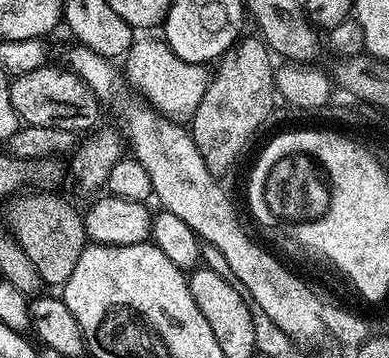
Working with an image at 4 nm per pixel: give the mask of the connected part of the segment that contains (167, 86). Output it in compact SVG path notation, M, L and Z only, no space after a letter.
M160 37L156 39L133 38L132 47L127 55L123 56L122 69L126 75L128 73L127 78L133 84L136 82L141 87L139 90L147 96L157 111L177 121L187 120L195 113L206 93L210 78L209 68L205 64L182 61L182 57L178 57L178 53L174 53L170 45Z

